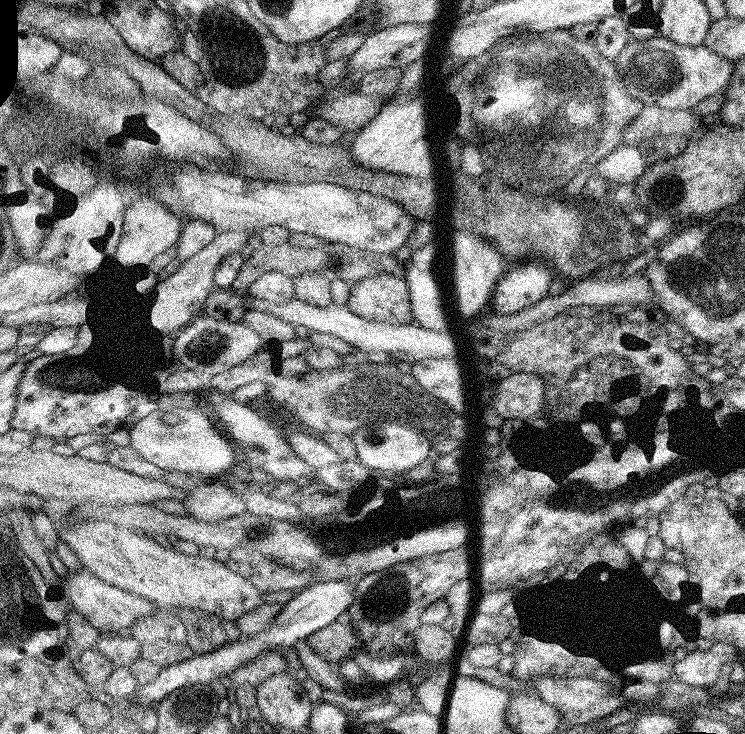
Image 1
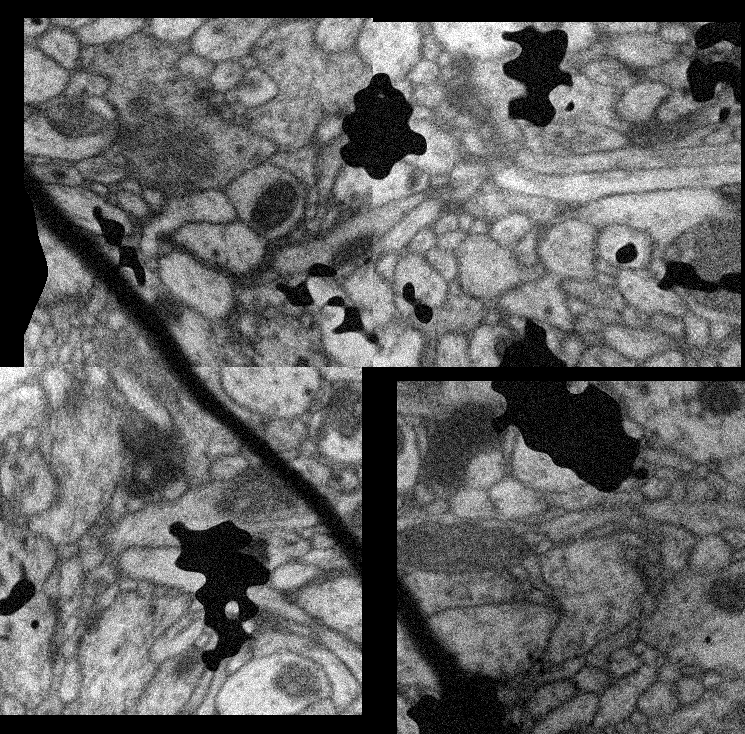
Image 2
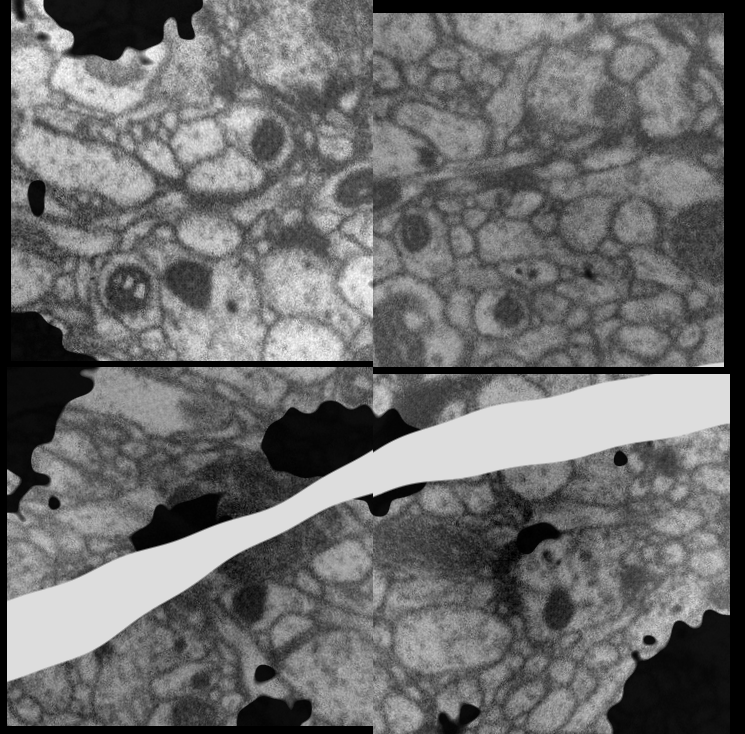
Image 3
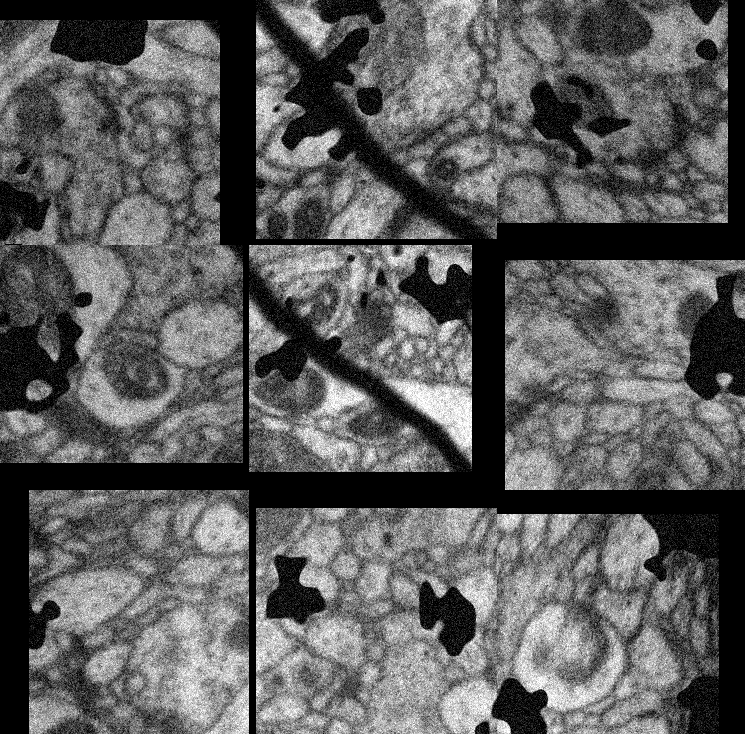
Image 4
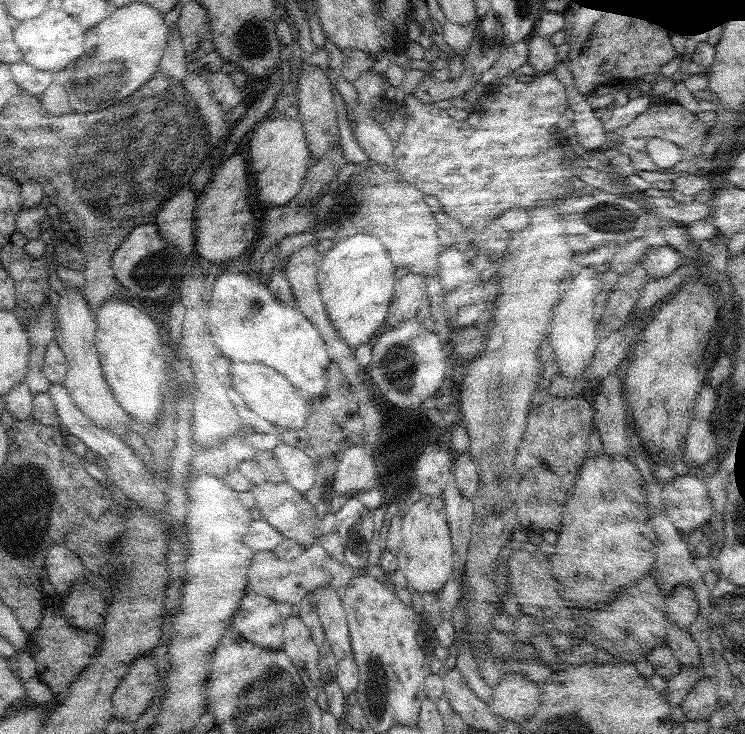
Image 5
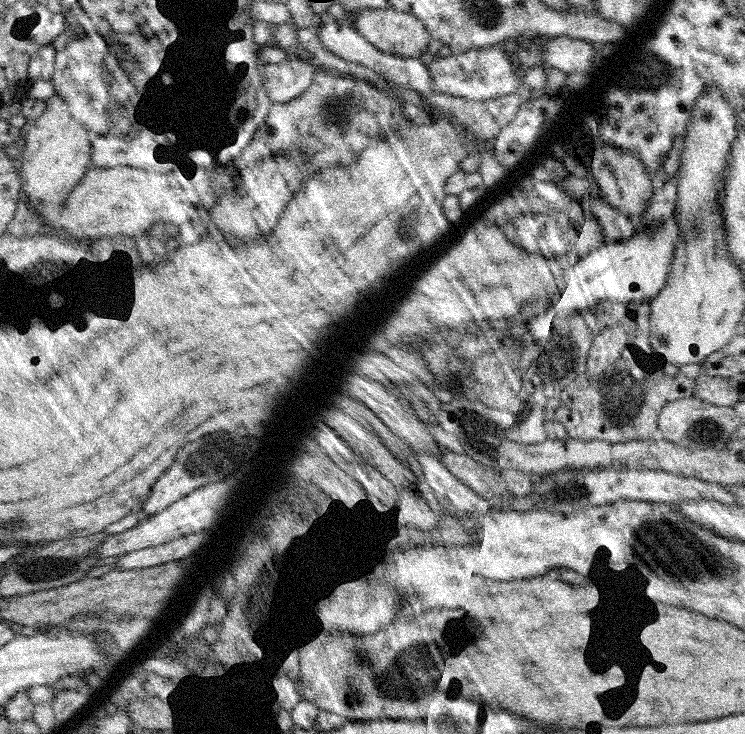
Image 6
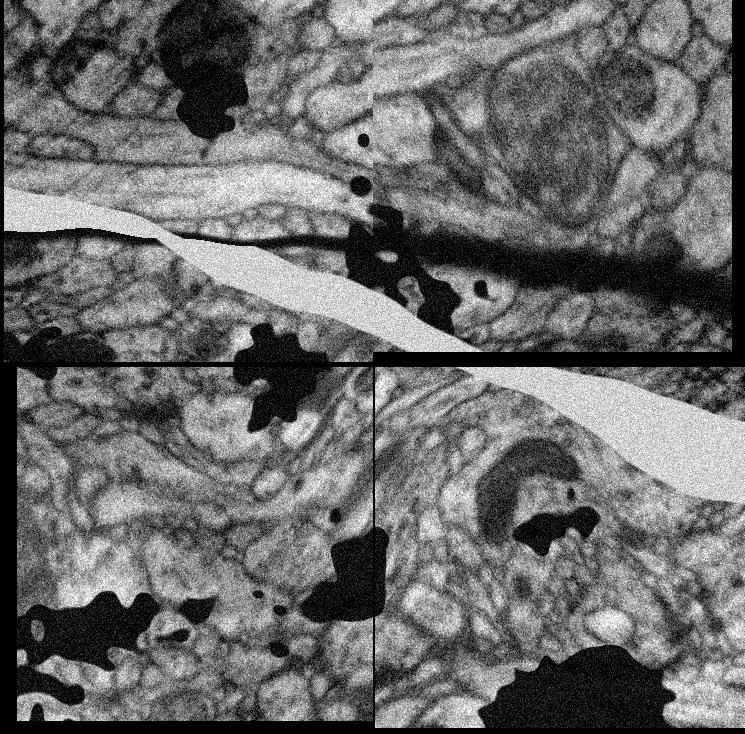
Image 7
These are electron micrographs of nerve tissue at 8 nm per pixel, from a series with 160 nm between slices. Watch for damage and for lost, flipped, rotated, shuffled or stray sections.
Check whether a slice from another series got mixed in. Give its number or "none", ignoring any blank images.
6

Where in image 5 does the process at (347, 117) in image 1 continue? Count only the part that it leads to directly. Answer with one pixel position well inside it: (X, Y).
(76, 330)

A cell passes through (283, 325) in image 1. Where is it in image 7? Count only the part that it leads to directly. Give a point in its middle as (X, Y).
(223, 309)

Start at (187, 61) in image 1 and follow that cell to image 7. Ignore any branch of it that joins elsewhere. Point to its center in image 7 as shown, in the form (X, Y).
(136, 101)

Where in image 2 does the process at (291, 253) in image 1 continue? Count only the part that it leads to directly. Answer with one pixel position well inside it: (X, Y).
(484, 269)

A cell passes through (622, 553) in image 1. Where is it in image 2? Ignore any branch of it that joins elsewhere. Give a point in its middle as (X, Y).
(116, 645)

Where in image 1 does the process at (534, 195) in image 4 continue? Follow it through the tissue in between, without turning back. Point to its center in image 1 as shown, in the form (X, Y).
(147, 231)

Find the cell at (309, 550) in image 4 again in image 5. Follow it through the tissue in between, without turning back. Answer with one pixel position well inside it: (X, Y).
(299, 642)

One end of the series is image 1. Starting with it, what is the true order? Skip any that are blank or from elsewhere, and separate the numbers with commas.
1, 7, 5, 2, 3, 4

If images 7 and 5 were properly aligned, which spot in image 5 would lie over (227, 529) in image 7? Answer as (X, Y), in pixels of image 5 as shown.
(515, 553)

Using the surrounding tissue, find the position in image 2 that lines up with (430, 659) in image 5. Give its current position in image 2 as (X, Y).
(674, 468)

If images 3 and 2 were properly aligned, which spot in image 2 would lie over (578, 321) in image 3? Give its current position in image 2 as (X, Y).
(587, 361)

